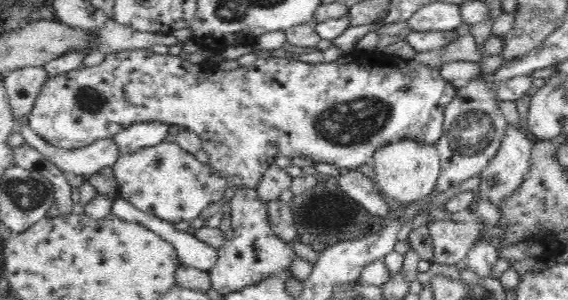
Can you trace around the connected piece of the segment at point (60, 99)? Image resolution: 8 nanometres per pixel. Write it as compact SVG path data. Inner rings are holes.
M150 49L141 50L125 50L117 53L109 54L101 64L97 66L89 66L80 69L71 70L67 74L59 74L55 78L48 78L47 82L43 84L41 92L37 95L35 106L29 114L28 124L31 130L37 135L41 136L45 142L56 146L57 148L66 148L67 150L77 150L77 148L85 148L92 142L97 142L99 139L114 138L119 132L127 130L133 124L143 122L161 122L167 125L177 125L186 127L187 131L194 132L203 144L203 150L209 154L210 159L208 165L215 171L221 173L225 181L227 181L228 188L249 188L257 190L259 182L263 180L263 174L269 170L273 165L273 161L277 156L286 156L290 159L296 156L303 156L303 158L311 158L316 162L324 162L327 164L335 164L336 167L349 168L357 170L364 163L370 163L372 156L384 146L403 140L403 138L410 138L417 142L423 142L429 145L435 145L437 140L443 134L444 113L446 107L453 101L455 94L458 92L458 84L451 84L445 81L441 75L442 68L431 68L415 60L408 62L397 55L388 55L383 52L374 52L363 54L347 54L347 64L343 64L345 58L340 58L339 61L331 63L307 63L301 60L283 59L283 58L258 58L251 66L240 66L237 70L205 70L200 68L200 64L191 64L189 60L184 60L180 56L171 56L171 54L155 54Z

